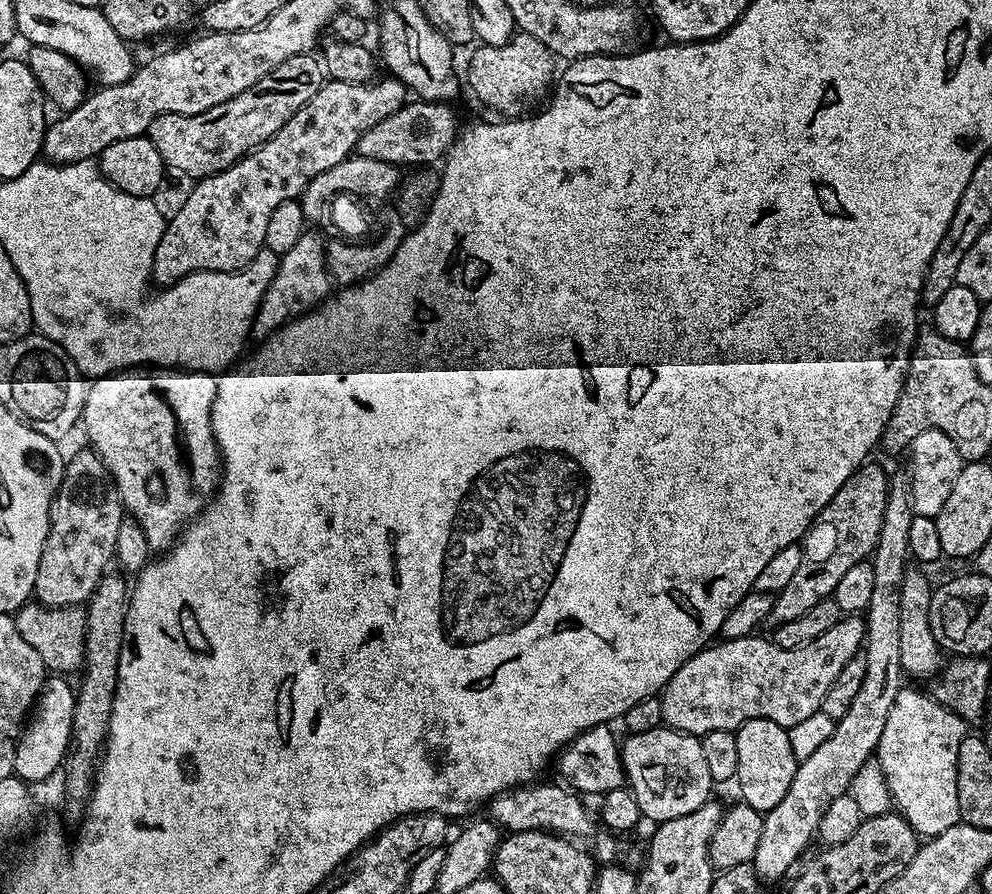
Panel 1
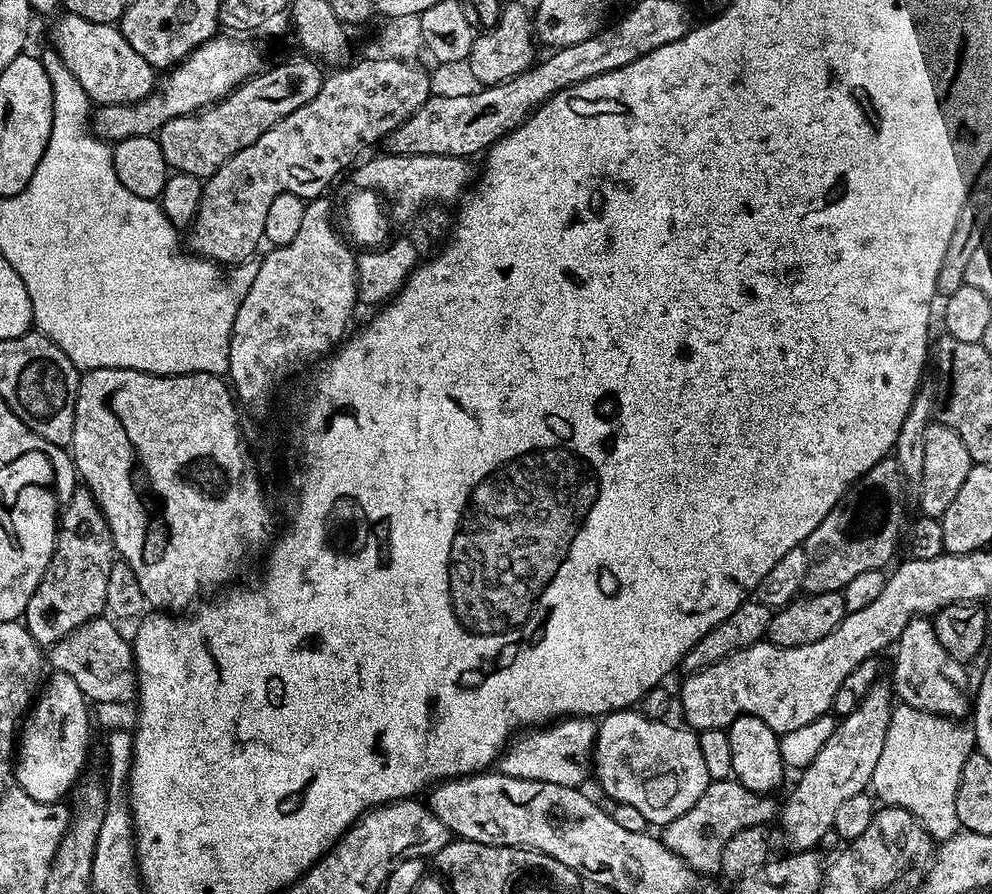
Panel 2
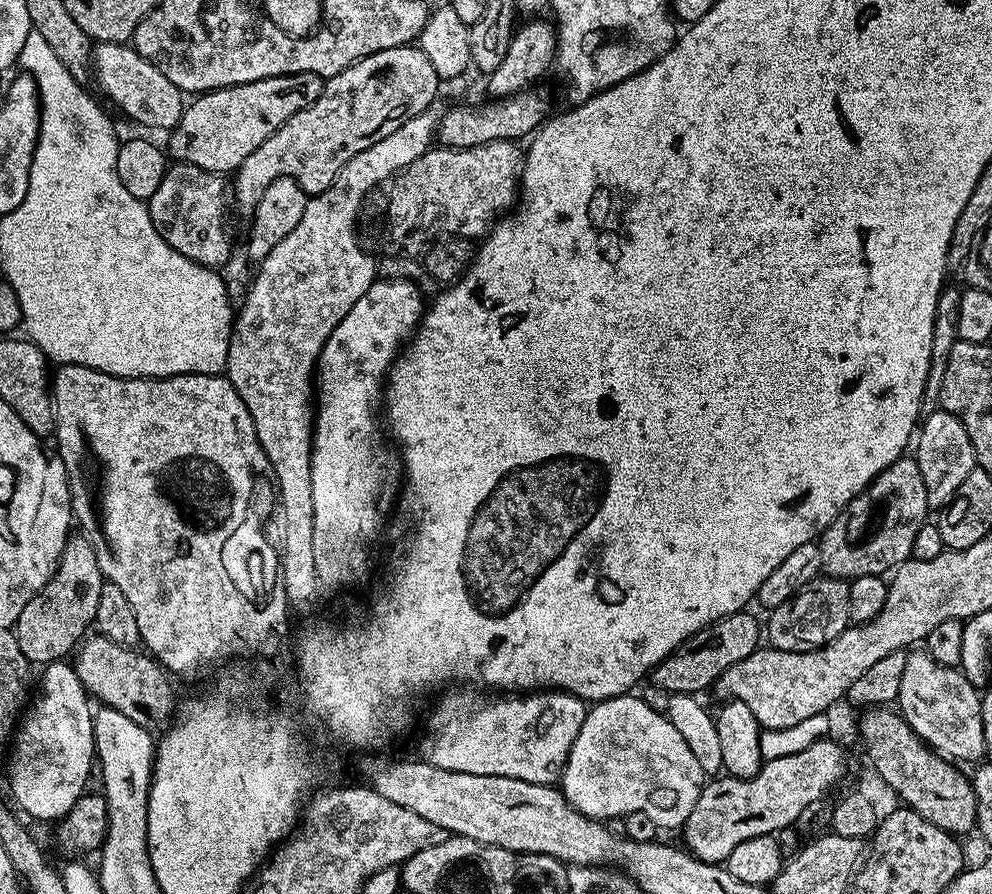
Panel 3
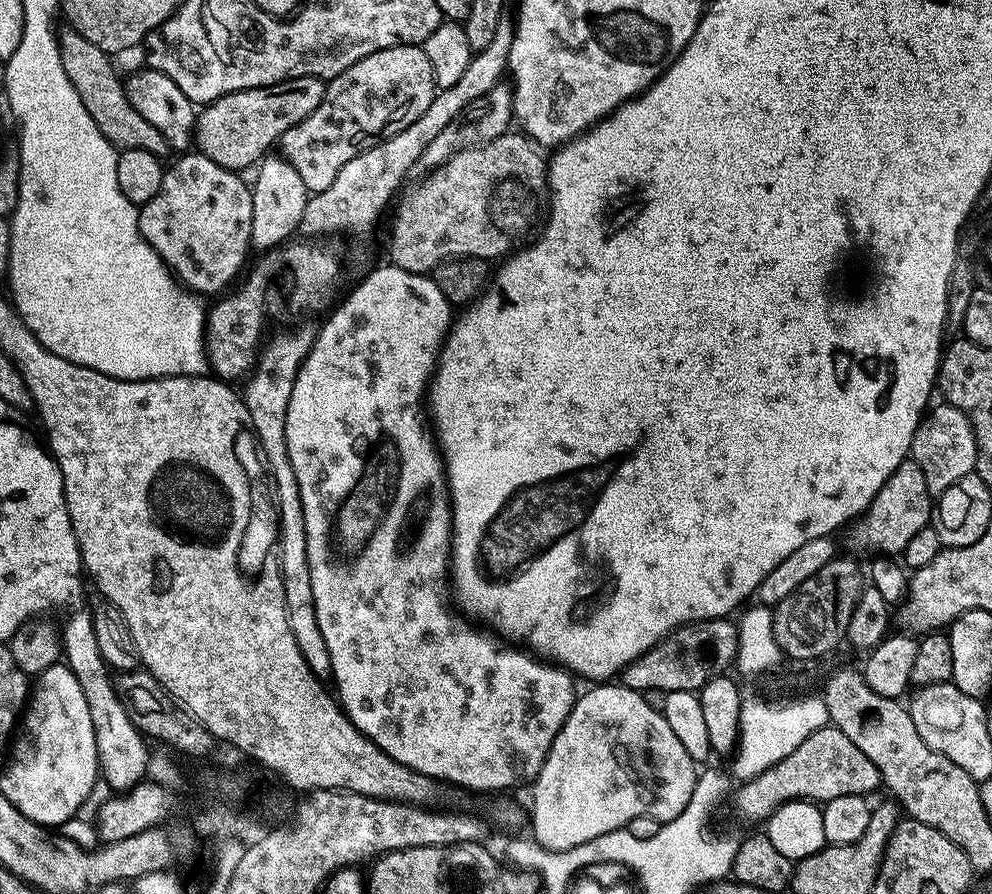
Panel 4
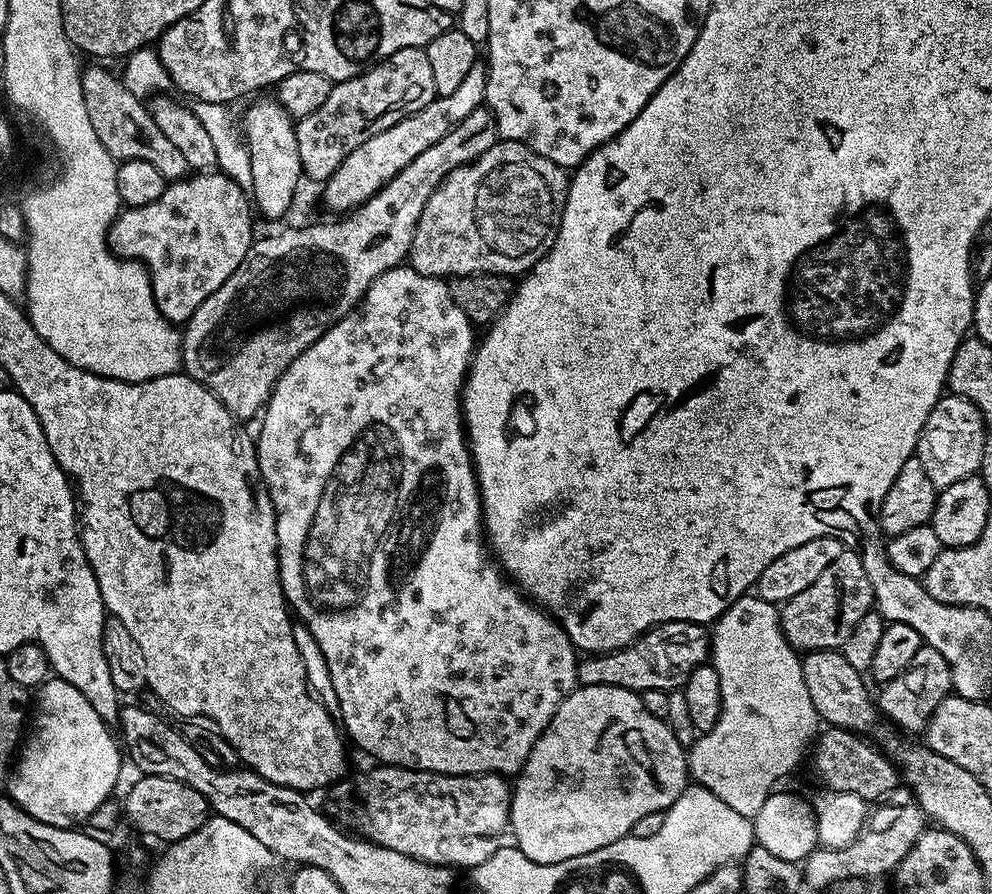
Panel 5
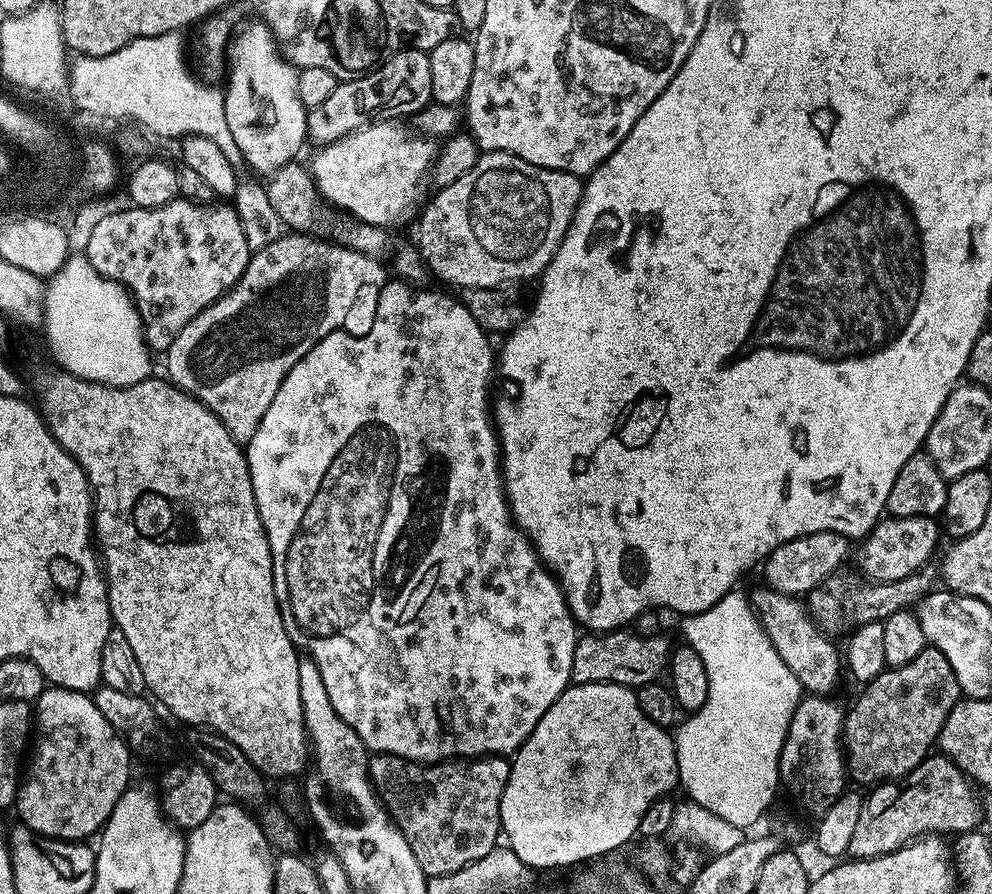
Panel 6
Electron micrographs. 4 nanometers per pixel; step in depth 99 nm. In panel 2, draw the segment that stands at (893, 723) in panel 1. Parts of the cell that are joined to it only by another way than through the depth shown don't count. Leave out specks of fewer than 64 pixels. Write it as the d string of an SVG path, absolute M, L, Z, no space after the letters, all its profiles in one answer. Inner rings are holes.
M895 705L887 727L886 741L881 757L875 763L870 785L873 795L887 807L905 809L927 830L933 841L944 843L961 831L957 812L957 788L962 766L976 748L976 732L970 722L934 715L908 705Z

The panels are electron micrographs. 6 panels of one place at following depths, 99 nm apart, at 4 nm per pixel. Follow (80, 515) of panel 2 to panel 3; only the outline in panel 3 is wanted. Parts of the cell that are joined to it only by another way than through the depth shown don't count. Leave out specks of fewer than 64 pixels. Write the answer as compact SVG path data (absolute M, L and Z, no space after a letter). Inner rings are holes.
M69 535L50 582L26 602L14 625L18 646L22 646L22 654L33 666L47 666L71 657L96 623L98 598L102 598L106 581L91 539L76 535Z

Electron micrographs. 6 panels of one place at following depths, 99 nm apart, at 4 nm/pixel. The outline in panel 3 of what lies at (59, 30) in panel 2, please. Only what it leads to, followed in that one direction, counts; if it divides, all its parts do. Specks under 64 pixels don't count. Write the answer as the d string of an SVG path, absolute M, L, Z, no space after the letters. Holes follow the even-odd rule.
M97 43L92 53L92 67L94 80L100 83L101 90L112 99L113 106L121 108L130 119L148 128L171 130L182 118L186 100L180 88L128 44Z

